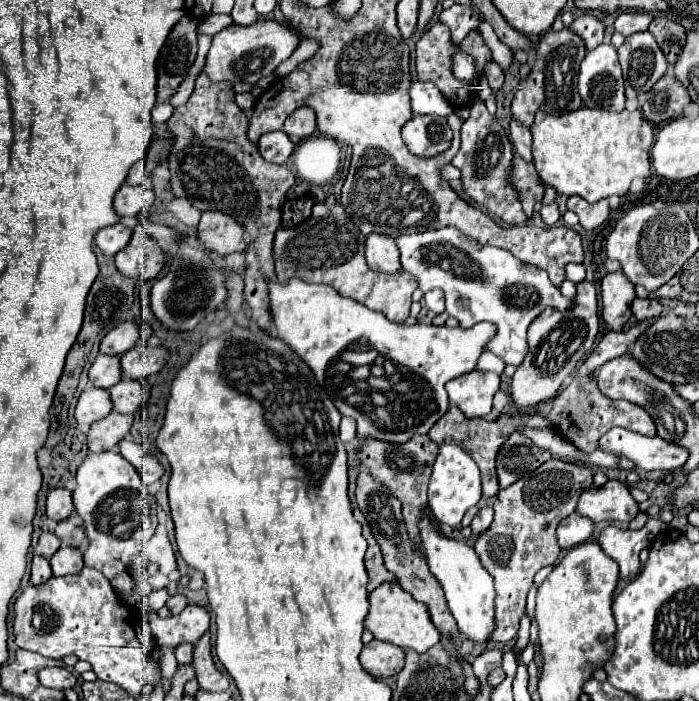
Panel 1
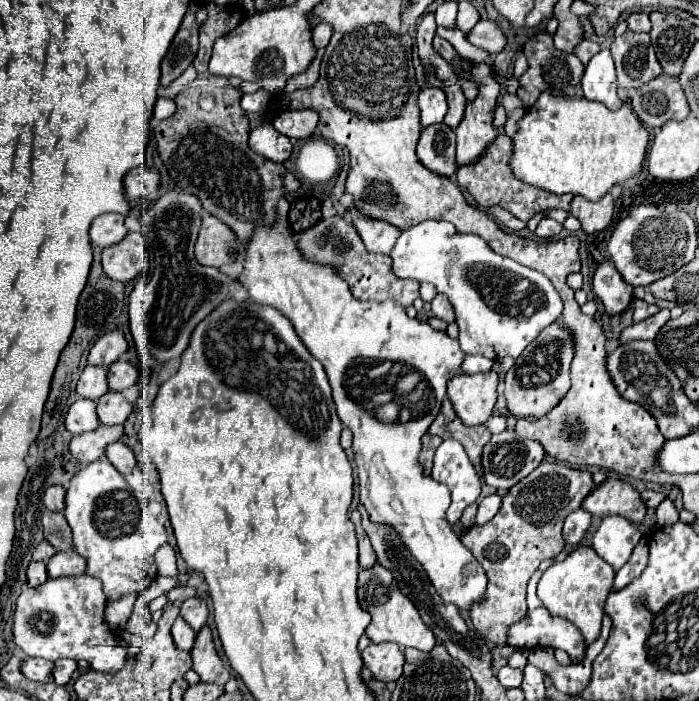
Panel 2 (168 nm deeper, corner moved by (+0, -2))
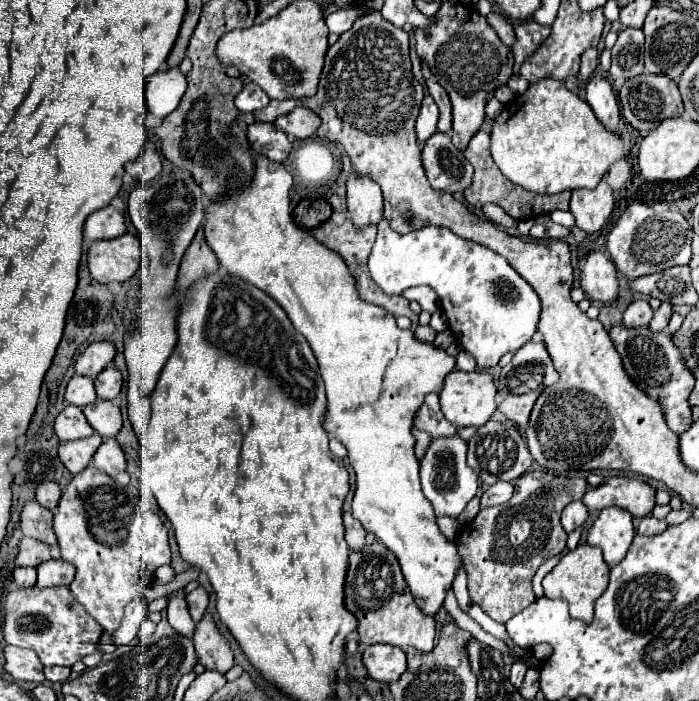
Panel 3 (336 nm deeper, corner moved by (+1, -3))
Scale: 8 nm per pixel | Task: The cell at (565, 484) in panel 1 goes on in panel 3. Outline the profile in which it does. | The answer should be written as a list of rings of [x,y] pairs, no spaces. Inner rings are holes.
[[[526,472],[516,480],[516,488],[508,504],[484,508],[464,526],[458,536],[458,552],[468,574],[468,592],[492,620],[504,624],[514,614],[530,606],[536,596],[532,592],[532,576],[548,558],[562,554],[566,548],[566,532],[560,524],[562,510],[584,496],[586,478],[580,476],[548,476],[546,472]]]

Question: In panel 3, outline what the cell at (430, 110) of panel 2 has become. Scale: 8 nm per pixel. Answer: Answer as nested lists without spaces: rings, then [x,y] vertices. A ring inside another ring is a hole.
[[[426,94],[416,120],[416,136],[420,144],[424,144],[436,132],[436,124],[438,124],[438,106],[432,100],[432,96]]]

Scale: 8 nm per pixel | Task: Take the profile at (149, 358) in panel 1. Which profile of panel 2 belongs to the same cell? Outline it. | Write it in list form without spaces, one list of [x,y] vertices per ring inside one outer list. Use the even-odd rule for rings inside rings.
[[[127,357],[117,359],[107,373],[107,383],[111,391],[125,391],[139,381],[139,369],[127,361]]]

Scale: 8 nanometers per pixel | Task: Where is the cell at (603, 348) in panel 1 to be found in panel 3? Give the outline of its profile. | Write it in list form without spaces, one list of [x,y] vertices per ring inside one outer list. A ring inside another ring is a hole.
[[[662,302],[662,306],[654,312],[654,318],[650,320],[648,330],[650,330],[650,332],[664,332],[664,330],[666,330],[666,326],[668,326],[670,316],[672,316],[672,304]]]

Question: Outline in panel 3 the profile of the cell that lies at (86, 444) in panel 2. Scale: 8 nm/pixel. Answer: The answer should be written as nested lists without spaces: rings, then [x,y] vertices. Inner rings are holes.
[[[92,434],[90,438],[82,438],[82,440],[62,442],[60,448],[58,448],[58,456],[60,456],[62,464],[72,474],[78,474],[90,464],[90,460],[92,460],[92,456],[94,456],[94,452],[98,450],[100,444],[102,444],[100,434]]]

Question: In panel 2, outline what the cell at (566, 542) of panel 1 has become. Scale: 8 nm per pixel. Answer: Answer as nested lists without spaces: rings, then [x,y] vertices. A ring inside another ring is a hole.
[[[577,509],[573,513],[567,515],[565,525],[563,525],[563,539],[569,545],[577,545],[581,541],[581,537],[585,535],[585,531],[589,529],[591,523],[591,515],[585,509]]]

